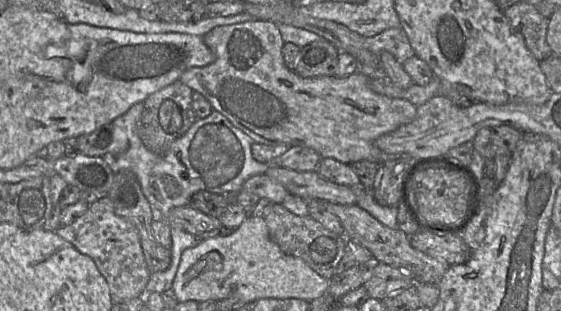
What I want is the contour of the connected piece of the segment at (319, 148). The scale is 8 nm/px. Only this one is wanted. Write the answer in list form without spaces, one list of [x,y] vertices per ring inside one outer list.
[[[254,20],[218,26],[202,38],[212,51],[214,61],[204,67],[187,69],[179,80],[203,95],[215,111],[224,115],[255,143],[268,146],[304,146],[316,151],[322,159],[332,158],[345,164],[361,160],[383,164],[391,156],[377,148],[375,140],[412,122],[416,117],[417,106],[411,102],[374,92],[369,86],[372,75],[364,71],[358,70],[343,78],[337,76],[304,78],[288,69],[282,54],[285,43],[277,25],[273,22]]]

